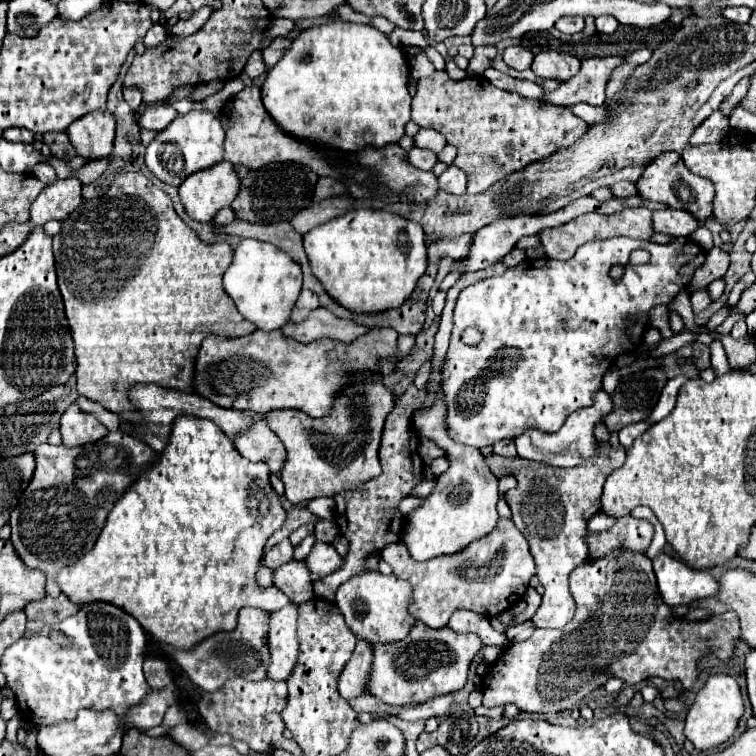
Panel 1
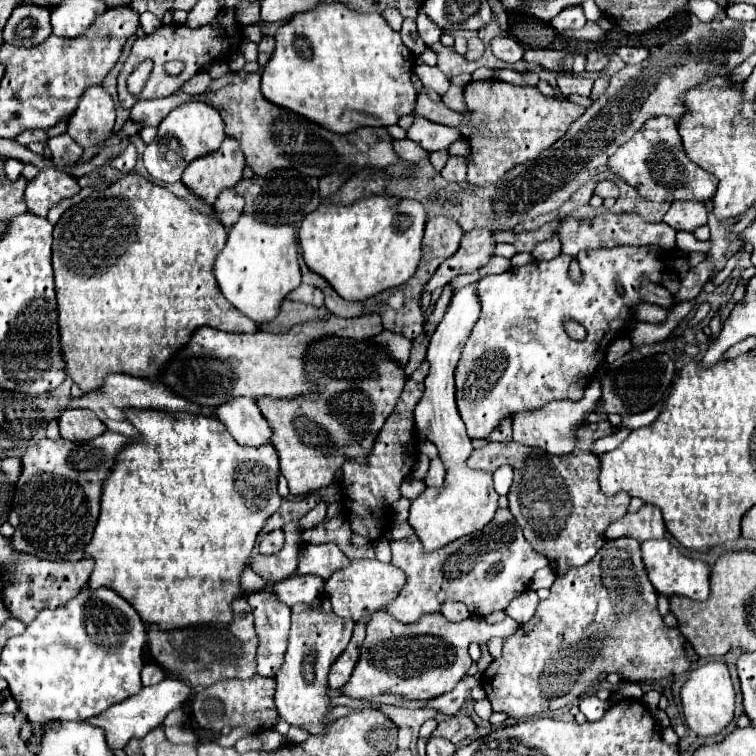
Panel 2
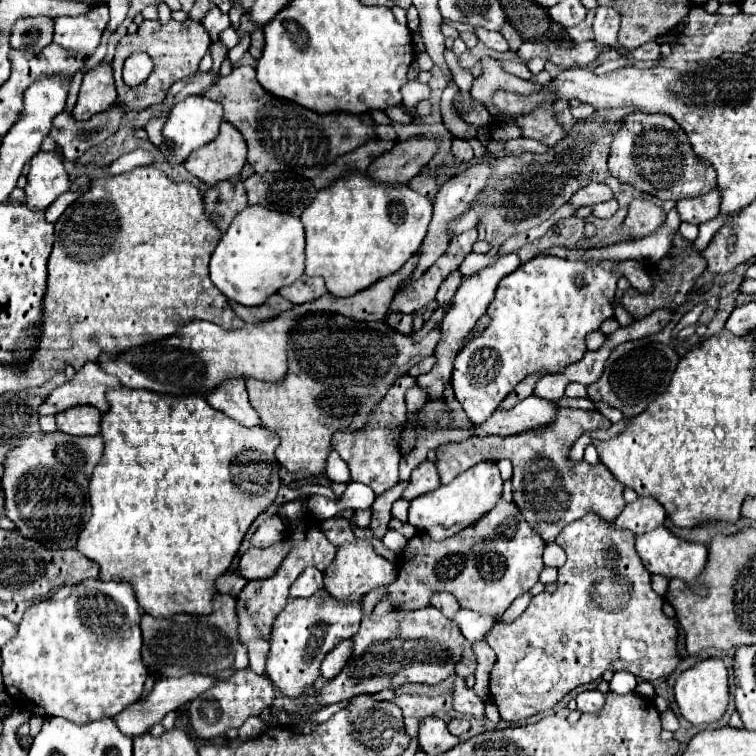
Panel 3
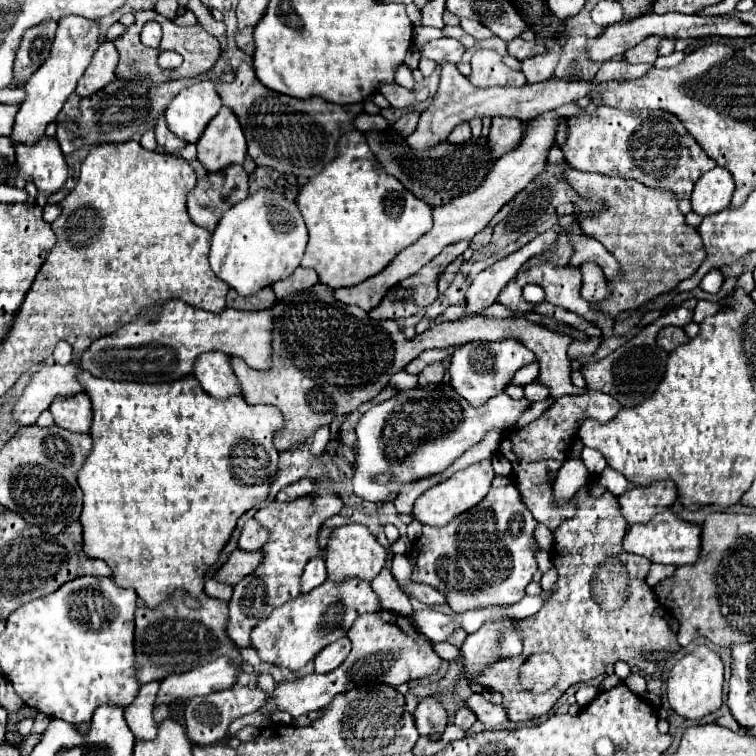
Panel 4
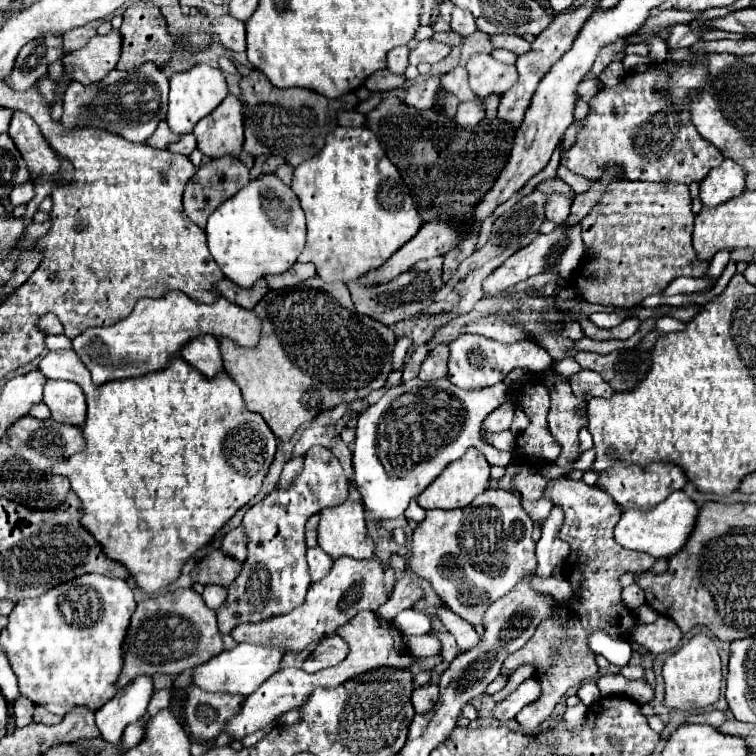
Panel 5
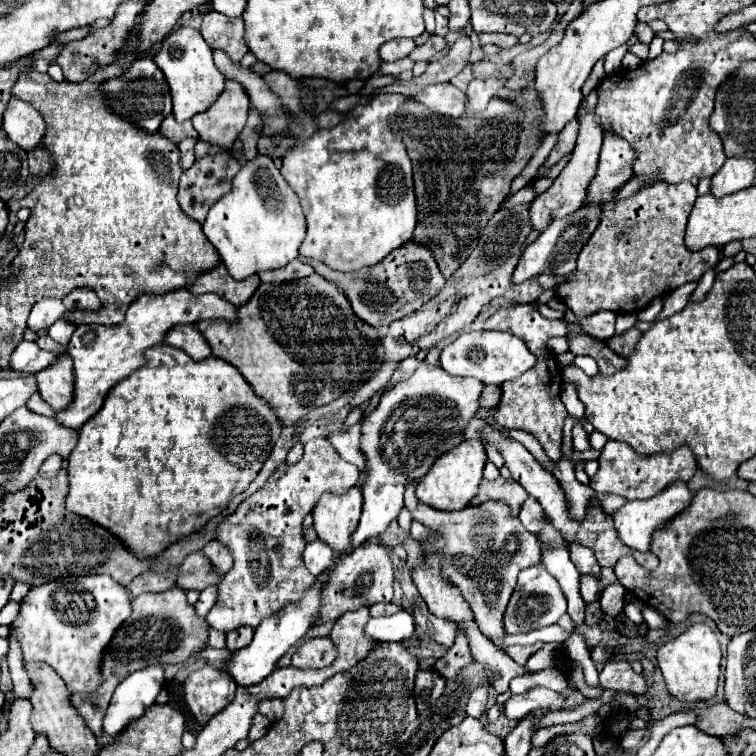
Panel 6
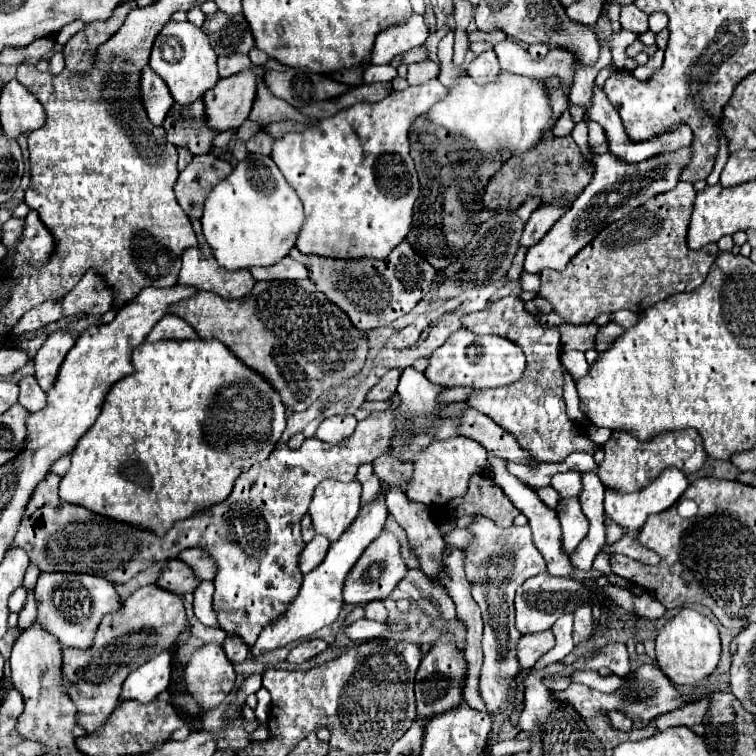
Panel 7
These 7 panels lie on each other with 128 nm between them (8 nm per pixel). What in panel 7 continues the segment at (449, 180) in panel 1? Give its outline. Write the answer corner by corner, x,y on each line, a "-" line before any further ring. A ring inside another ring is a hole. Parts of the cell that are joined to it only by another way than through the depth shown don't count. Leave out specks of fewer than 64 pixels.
488,50
480,56
476,56
470,64
468,64
468,74
474,78
476,84
488,84
494,82
500,74
500,66
496,60
494,50

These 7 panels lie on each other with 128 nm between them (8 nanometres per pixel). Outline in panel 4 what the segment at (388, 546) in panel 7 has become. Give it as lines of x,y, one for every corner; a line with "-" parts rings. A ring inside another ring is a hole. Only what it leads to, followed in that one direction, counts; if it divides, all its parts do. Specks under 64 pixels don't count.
326,580
312,592
300,594
298,598
276,608
268,618
260,620
260,624
252,630
252,644
266,664
298,672
314,660
322,648
342,638
358,616
378,610
378,596
372,592
368,582
346,580
344,584
332,584

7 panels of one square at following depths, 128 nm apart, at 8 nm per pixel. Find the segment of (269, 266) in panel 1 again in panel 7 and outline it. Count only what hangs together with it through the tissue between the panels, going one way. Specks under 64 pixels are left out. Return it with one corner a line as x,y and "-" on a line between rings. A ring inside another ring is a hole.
250,154
238,162
232,174
222,180
204,204
202,228
214,256
226,270
254,266
272,266
288,256
296,246
296,236
304,224
302,202
294,188
278,172
274,160
262,154

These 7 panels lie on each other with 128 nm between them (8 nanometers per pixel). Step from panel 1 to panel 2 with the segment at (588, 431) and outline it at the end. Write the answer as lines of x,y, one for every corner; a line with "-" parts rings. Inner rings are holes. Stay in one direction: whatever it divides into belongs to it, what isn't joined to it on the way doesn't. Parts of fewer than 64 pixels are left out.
592,380
592,384
584,390
584,398
578,400
578,402
572,402
572,404
568,404
568,402
548,404
548,408
540,408
540,412
530,412
530,414
524,414
524,416
516,416
516,420
512,422
514,440
518,444
540,448
540,450
544,450
548,454
554,454
554,456
572,454
572,450
576,446
576,432
574,430
586,424
586,416
590,412
594,412
600,396
602,396
600,382

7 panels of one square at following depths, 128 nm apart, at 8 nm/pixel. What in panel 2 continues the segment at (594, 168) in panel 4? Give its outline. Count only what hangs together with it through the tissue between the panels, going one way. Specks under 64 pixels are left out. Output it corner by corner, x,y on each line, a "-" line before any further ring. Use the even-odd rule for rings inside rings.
656,116
644,124
636,136
618,148
618,152
608,160
612,172
622,176
630,186
634,186
642,198
654,202
678,202
694,200
708,202
716,194
718,180
710,172
704,172
692,160
688,160
676,124
666,116

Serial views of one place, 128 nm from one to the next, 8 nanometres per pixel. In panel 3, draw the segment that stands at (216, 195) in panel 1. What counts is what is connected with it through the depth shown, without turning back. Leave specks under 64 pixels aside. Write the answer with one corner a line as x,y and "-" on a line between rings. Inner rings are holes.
222,122
220,134
212,144
192,152
184,162
186,170
200,178
206,186
240,176
246,164
246,142
232,124

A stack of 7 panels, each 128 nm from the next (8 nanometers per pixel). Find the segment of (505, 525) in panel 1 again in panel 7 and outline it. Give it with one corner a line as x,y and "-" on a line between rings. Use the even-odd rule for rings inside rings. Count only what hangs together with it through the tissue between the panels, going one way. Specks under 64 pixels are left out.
390,454
380,456
372,464
374,464
374,470
376,470
376,474
378,474
378,478
382,482
396,484
406,494
406,488
408,488
410,480
412,480
412,470
414,470
412,464
400,464
-
478,514
468,526
472,542
464,546
464,572
472,584
472,598
482,610
484,618
484,666
480,676
480,694
488,706
490,714
500,712
500,704
512,700
514,676
520,672
516,664
516,640
520,632
514,626
514,592
528,578
546,572
544,558
536,552
532,544
532,532
528,526
498,528
488,516

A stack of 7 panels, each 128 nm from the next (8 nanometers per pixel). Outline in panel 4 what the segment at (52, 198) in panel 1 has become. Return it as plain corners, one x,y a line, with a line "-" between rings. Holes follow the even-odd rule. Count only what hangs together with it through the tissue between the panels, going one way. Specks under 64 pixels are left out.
42,136
34,146
20,144
20,148
16,148
16,160
20,164
20,178
30,178
36,184
36,204
43,209
48,198
58,192
68,178
66,160
56,138

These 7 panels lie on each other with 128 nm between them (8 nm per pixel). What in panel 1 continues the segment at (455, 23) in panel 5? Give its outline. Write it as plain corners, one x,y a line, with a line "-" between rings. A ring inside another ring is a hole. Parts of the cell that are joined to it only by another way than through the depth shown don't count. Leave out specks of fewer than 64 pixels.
510,46
504,52
504,62
514,70
528,70
534,60
534,54
524,46

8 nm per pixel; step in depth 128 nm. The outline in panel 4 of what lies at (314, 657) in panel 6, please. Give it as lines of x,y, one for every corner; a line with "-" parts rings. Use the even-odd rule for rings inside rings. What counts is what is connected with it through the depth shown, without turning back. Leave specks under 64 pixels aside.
342,636
340,640
336,640
328,648
324,648
324,652
320,652
320,656
316,656
316,660
314,660
316,672
318,674
332,672
334,668
338,668
344,662
348,652
350,652
350,640
348,640
348,636

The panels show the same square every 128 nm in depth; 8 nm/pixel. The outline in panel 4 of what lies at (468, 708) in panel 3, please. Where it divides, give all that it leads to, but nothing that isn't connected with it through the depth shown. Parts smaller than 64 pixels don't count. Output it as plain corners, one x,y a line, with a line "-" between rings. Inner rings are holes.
472,694
468,700
466,700
466,706
476,714
476,718
486,724
486,726
496,726
496,724
502,724
508,720
506,712
504,712
504,706
494,706
490,702
486,702
482,698
482,694

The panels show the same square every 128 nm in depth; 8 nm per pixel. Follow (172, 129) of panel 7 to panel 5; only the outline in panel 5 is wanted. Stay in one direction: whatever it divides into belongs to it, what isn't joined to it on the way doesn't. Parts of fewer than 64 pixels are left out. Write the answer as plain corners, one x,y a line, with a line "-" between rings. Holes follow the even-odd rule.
162,120
162,122
156,126
154,134
146,140
146,144
152,146
152,148
168,148
168,144
176,142
178,138
180,138
180,136
176,136
174,132
170,132
168,124
164,124
164,120

